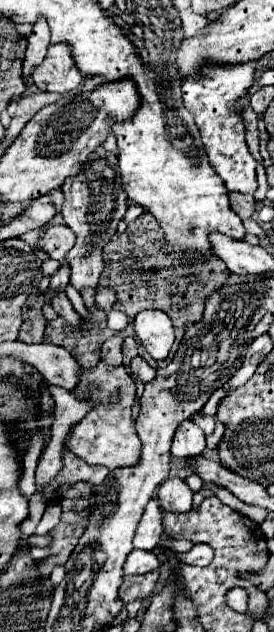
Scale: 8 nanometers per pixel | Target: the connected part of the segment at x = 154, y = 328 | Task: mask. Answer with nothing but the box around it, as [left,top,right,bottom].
[134,310,174,360]

